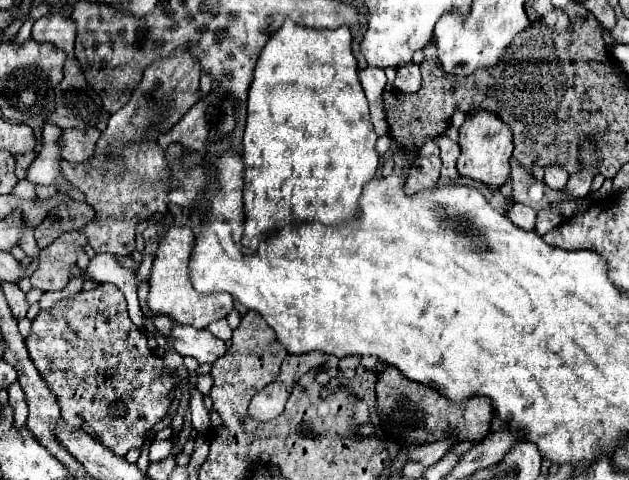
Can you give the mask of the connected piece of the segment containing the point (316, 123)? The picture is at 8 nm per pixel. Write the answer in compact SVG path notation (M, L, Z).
M290 18L282 24L280 30L276 30L268 44L264 46L256 70L254 70L254 80L248 90L248 118L246 118L246 130L244 130L244 210L246 210L246 222L248 226L244 228L242 244L246 248L246 254L252 254L258 246L260 240L264 240L264 234L274 232L276 228L282 228L286 224L294 222L322 222L322 224L340 224L344 220L354 218L358 212L358 200L362 186L368 182L368 178L376 176L376 166L378 166L378 152L374 148L378 136L374 134L374 126L370 122L368 114L368 100L364 96L364 90L360 86L358 78L358 62L352 52L352 34L348 26L340 26L336 30L316 30L316 28L306 28L298 26Z

